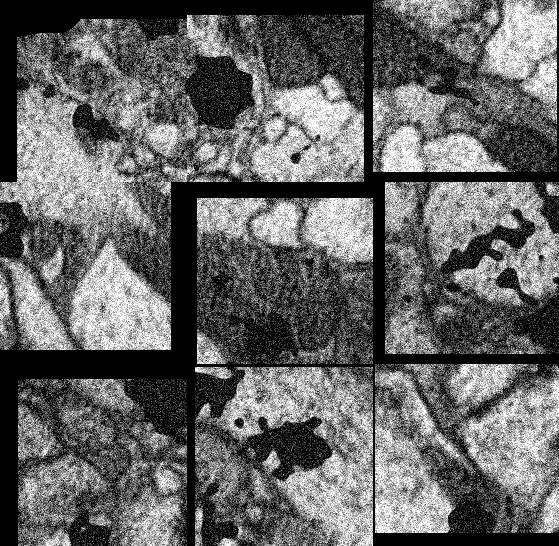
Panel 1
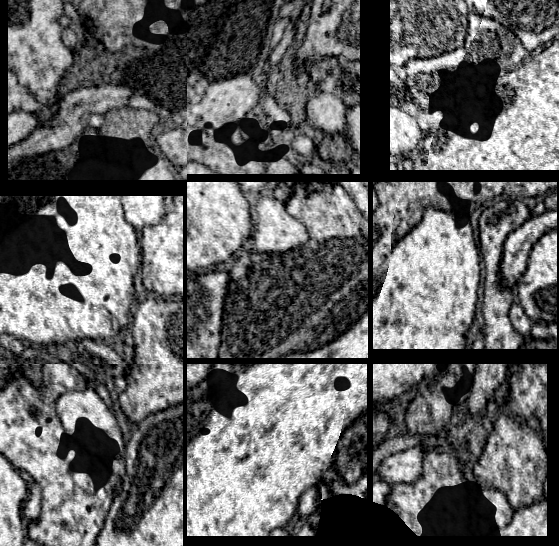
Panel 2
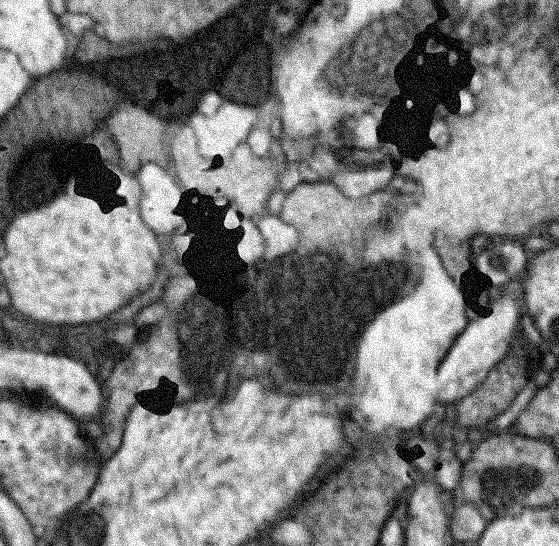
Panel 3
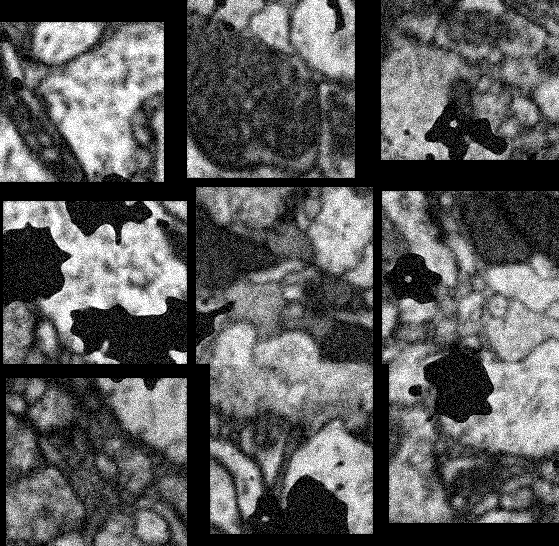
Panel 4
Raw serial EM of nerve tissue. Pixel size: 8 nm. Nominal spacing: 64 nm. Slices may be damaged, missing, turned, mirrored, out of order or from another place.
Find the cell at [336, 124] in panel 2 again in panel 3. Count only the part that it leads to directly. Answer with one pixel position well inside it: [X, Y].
[369, 136]

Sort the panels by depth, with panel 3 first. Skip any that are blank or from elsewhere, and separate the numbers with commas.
3, 1, 4, 2

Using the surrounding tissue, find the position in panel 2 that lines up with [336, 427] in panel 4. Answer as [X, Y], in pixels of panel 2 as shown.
[432, 221]

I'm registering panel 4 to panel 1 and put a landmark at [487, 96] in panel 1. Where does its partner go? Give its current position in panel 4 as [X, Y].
[319, 290]

